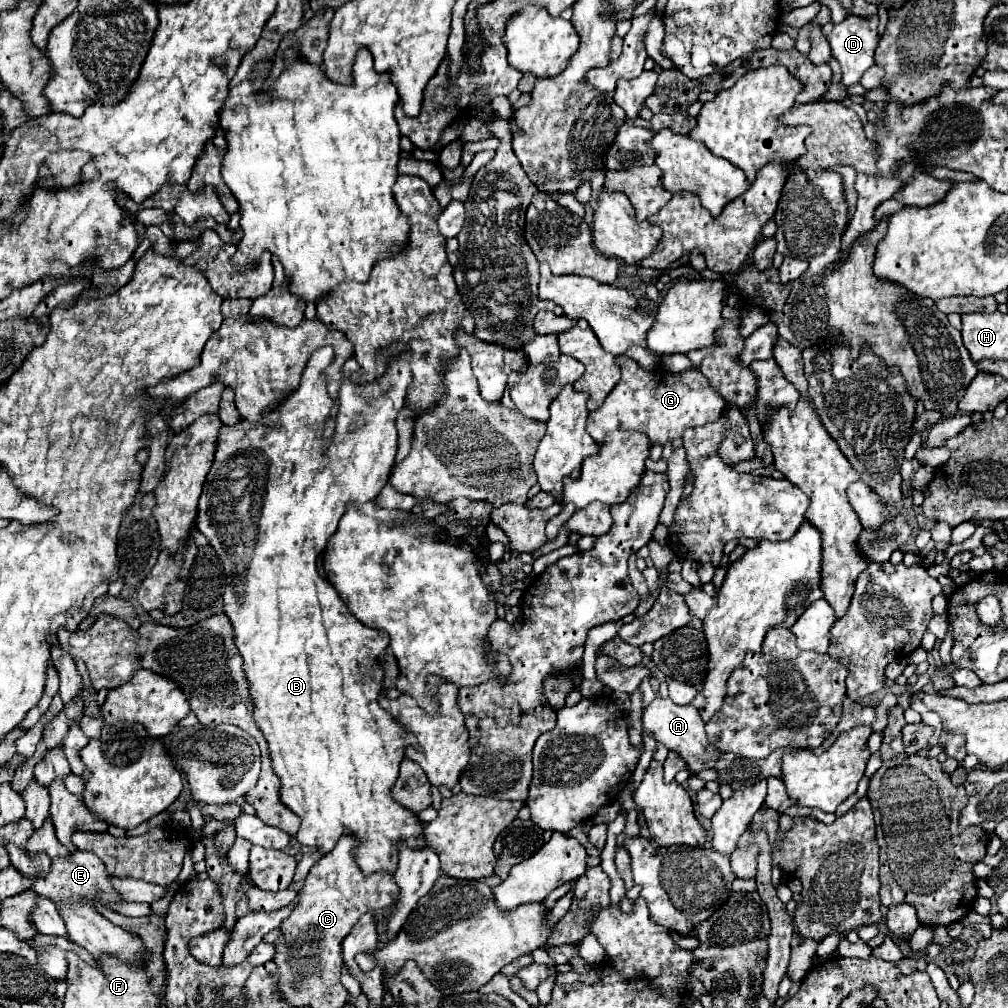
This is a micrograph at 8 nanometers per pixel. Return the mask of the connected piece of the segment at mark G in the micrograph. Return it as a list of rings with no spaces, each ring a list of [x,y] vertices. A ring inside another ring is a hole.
[[[616,358],[616,364],[620,366],[622,372],[620,382],[608,394],[606,402],[588,416],[586,430],[598,444],[602,444],[608,432],[628,428],[648,434],[650,444],[666,444],[672,442],[674,438],[682,438],[686,428],[696,428],[714,422],[724,412],[726,400],[722,400],[722,396],[718,396],[718,392],[710,388],[710,382],[698,370],[684,372],[668,372],[664,368],[646,370],[632,358]],[[690,384],[704,386],[692,388]]]

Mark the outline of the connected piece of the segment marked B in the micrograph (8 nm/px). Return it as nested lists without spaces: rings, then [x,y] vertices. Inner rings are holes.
[[[332,346],[318,348],[310,356],[310,360],[308,360],[308,364],[304,368],[300,388],[294,394],[290,394],[274,412],[266,414],[264,420],[260,420],[260,423],[254,424],[242,420],[236,426],[222,426],[220,438],[218,438],[216,458],[214,458],[214,464],[212,464],[210,472],[208,472],[208,476],[206,476],[204,490],[202,490],[200,504],[198,504],[198,530],[208,538],[208,542],[216,550],[218,558],[222,560],[224,574],[228,578],[228,586],[226,586],[226,590],[222,594],[224,614],[228,616],[228,620],[230,620],[230,624],[234,628],[234,644],[236,644],[236,648],[238,648],[238,652],[242,656],[242,662],[244,662],[246,680],[250,684],[250,698],[252,698],[252,704],[254,704],[254,722],[258,724],[258,728],[262,730],[262,734],[264,734],[264,738],[268,742],[272,768],[274,768],[274,774],[280,778],[280,784],[282,784],[280,786],[280,800],[282,800],[282,804],[286,808],[290,808],[302,820],[302,826],[300,826],[300,830],[296,834],[296,840],[302,846],[316,848],[316,850],[324,852],[324,854],[328,854],[344,834],[350,834],[350,836],[356,838],[358,846],[362,848],[362,850],[354,852],[354,858],[356,858],[358,868],[364,872],[364,876],[370,876],[374,872],[394,874],[396,868],[398,868],[398,852],[400,852],[402,842],[406,842],[408,848],[422,848],[422,844],[426,844],[424,826],[420,824],[420,818],[412,810],[398,804],[390,794],[392,786],[398,780],[398,768],[400,768],[400,762],[406,756],[404,754],[406,748],[408,746],[418,748],[418,742],[410,732],[404,732],[404,728],[392,718],[392,714],[388,714],[378,704],[378,692],[380,692],[380,686],[382,686],[382,666],[378,666],[378,654],[388,648],[386,632],[362,624],[358,618],[354,618],[348,612],[346,604],[340,602],[334,588],[324,586],[326,580],[318,576],[316,560],[324,552],[328,540],[338,532],[338,522],[348,510],[346,504],[352,504],[352,502],[364,504],[364,502],[374,500],[380,494],[382,486],[388,482],[388,476],[390,476],[390,470],[392,470],[392,464],[394,464],[394,458],[396,458],[396,444],[398,444],[396,414],[404,406],[406,390],[408,390],[408,384],[412,382],[410,354],[404,352],[404,354],[396,356],[390,362],[386,374],[378,382],[366,384],[366,386],[350,382],[350,374],[358,370],[358,364],[356,364],[354,358],[346,360],[346,364],[344,364],[344,382],[342,382],[342,390],[340,390],[340,412],[336,416],[336,430],[334,430],[334,434],[330,438],[328,452],[324,452],[322,450],[322,432],[326,428],[326,420],[328,420],[328,414],[330,414],[330,408],[334,406],[334,402],[326,394],[326,376],[322,376],[322,370],[332,362],[332,358],[334,358]]]

